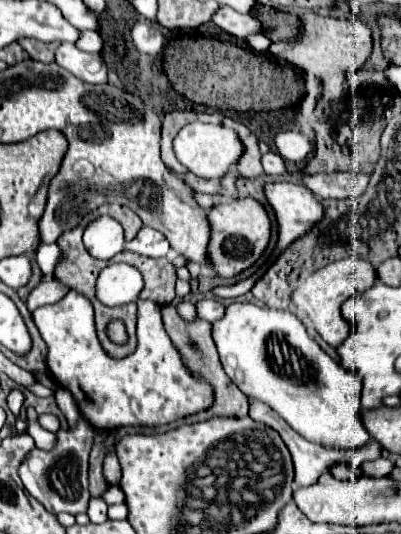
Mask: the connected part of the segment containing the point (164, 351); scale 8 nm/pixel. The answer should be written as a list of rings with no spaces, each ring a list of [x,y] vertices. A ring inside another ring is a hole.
[[[68,292],[60,302],[40,306],[33,312],[33,320],[46,346],[48,346],[48,366],[54,372],[54,378],[72,392],[72,396],[78,402],[78,408],[86,420],[94,428],[120,428],[120,426],[156,426],[166,424],[178,418],[184,418],[188,414],[200,412],[210,406],[210,388],[198,380],[192,372],[188,372],[182,364],[180,354],[170,344],[170,338],[166,336],[164,324],[162,324],[162,306],[149,300],[138,300],[136,323],[136,350],[128,356],[128,362],[116,362],[116,358],[108,356],[102,348],[96,326],[94,326],[94,310],[90,300],[78,292]]]

